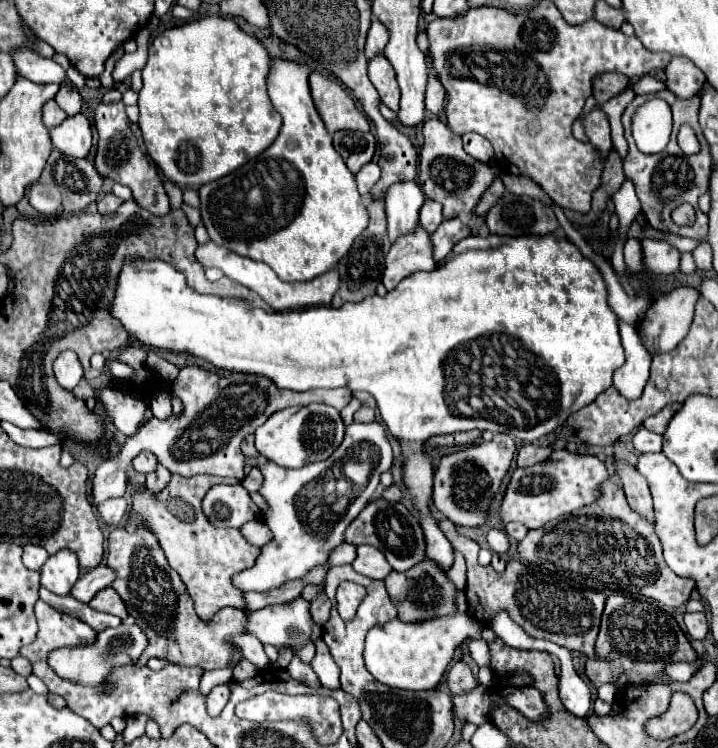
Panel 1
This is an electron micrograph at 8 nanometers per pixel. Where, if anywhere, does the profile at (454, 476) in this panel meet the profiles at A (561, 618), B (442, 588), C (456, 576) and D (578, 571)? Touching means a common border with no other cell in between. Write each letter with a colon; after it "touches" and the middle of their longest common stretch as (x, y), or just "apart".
A: touches (452, 522)
B: apart
C: apart
D: apart

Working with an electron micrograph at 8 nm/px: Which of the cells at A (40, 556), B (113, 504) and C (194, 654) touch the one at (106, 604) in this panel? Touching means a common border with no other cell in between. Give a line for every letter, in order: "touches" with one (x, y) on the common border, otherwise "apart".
A: apart
B: apart
C: touches (121, 599)

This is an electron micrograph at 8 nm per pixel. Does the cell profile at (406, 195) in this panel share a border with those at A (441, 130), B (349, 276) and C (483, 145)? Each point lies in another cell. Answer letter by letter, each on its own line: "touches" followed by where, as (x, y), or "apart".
A: touches (421, 189)
B: touches (386, 222)
C: apart

